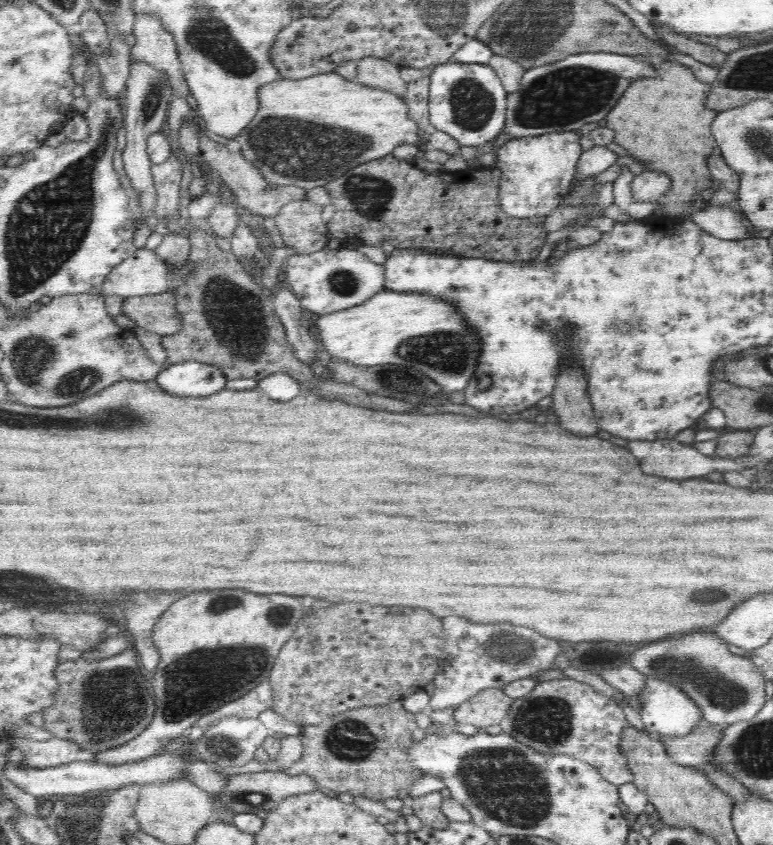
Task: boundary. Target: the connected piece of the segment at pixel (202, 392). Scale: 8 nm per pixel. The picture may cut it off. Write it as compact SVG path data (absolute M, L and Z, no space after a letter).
M188 360L167 364L154 381L167 393L179 397L206 397L224 389L227 378L217 366Z

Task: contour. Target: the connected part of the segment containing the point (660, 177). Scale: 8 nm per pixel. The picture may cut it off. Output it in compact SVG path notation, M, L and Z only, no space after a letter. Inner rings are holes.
M644 170L632 181L632 195L637 202L658 202L668 190L671 180L667 174Z

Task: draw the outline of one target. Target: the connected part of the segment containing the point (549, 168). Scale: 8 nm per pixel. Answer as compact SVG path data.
M575 131L544 134L538 137L511 139L500 146L494 168L500 169L499 200L502 210L511 217L547 217L563 204L575 178L575 170L583 150L581 134Z

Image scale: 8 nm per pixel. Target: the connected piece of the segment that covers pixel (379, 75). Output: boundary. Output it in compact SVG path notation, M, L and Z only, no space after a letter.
M365 56L357 61L357 81L360 84L384 89L404 98L407 82L402 80L400 67L387 60Z

